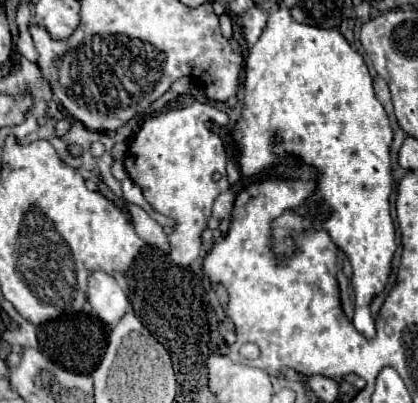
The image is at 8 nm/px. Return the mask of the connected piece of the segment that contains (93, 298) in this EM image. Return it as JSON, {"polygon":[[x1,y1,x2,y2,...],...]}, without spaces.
{"polygon":[[96,271,88,281,88,303,92,314,112,329,122,319,130,304,114,277]]}

